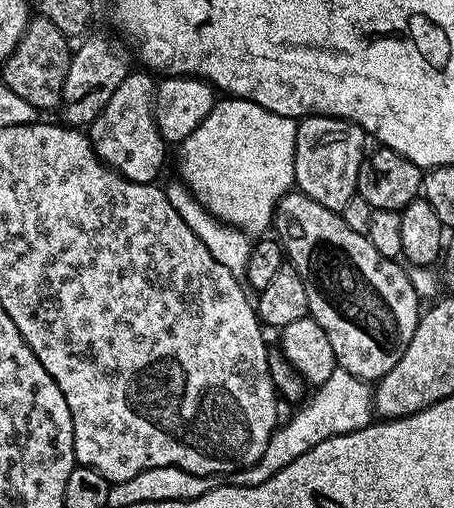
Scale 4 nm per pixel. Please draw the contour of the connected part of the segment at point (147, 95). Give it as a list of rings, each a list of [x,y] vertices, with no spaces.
[[[129,70],[126,78],[114,89],[114,97],[106,101],[106,109],[98,113],[90,125],[90,138],[96,156],[111,171],[135,183],[156,183],[164,167],[166,144],[156,128],[154,96],[157,84],[147,70]]]

